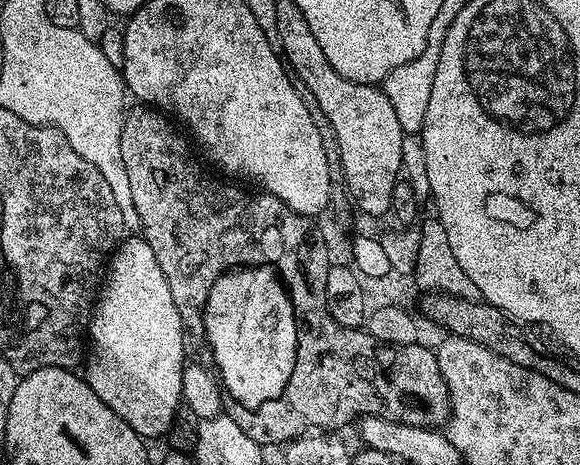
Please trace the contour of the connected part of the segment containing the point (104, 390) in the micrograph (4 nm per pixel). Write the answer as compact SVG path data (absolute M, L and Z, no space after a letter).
M131 234L116 247L109 257L89 325L89 351L85 356L85 379L93 394L124 420L141 437L166 437L171 431L177 410L181 407L184 324L173 302L173 290L161 274L157 254L142 235Z

